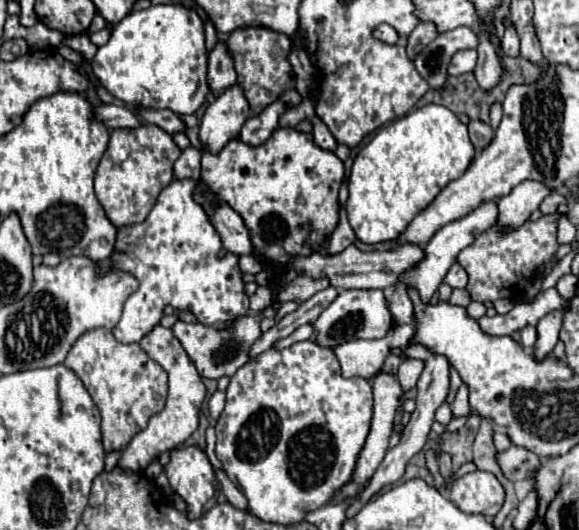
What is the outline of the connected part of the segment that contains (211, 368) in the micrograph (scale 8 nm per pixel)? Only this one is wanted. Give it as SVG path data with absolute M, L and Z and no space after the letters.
M270 307L262 313L256 315L242 315L238 319L234 319L232 325L224 325L224 327L206 327L200 323L184 323L184 321L176 321L176 325L172 327L174 335L178 337L178 341L182 343L184 351L188 353L190 361L196 365L200 377L206 379L220 379L220 377L232 377L242 365L246 365L250 361L250 347L256 343L256 339L262 337L260 331L260 321L270 315Z

